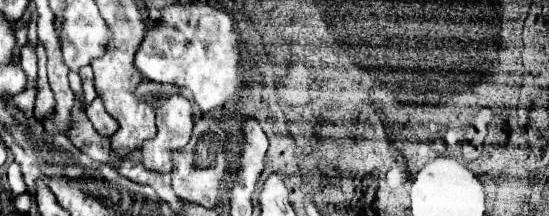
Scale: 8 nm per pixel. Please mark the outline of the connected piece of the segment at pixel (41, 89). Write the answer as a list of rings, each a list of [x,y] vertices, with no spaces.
[[[40,40],[38,41],[36,54],[38,59],[39,78],[37,80],[38,93],[36,95],[36,110],[34,110],[34,114],[36,114],[36,118],[42,118],[44,114],[50,114],[50,112],[54,110],[54,94],[52,94],[47,76],[46,50]]]

